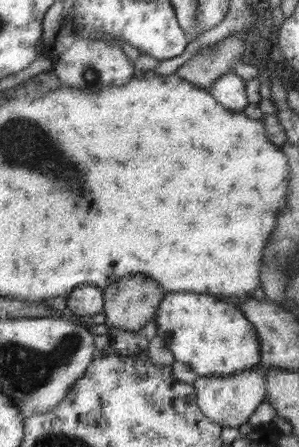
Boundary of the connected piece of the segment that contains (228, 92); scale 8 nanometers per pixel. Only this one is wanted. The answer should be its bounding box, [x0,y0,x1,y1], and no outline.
[209,71,250,112]

